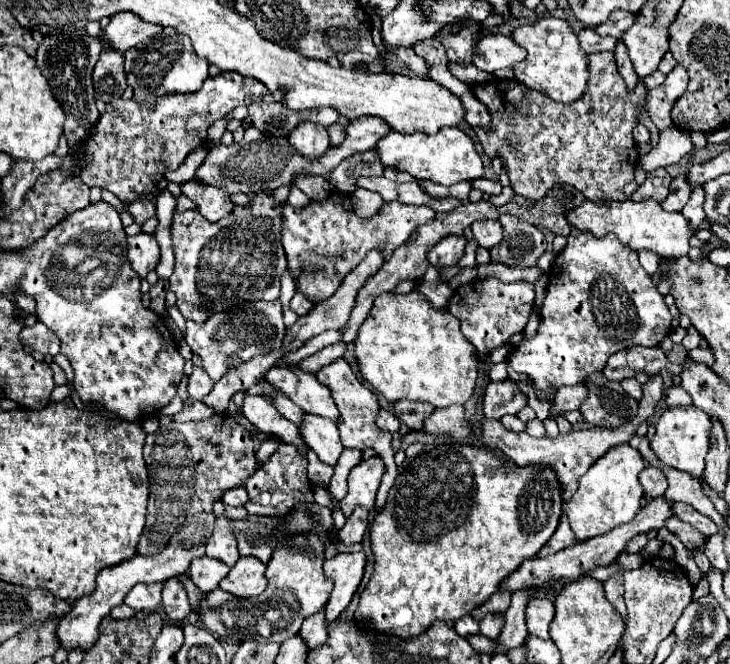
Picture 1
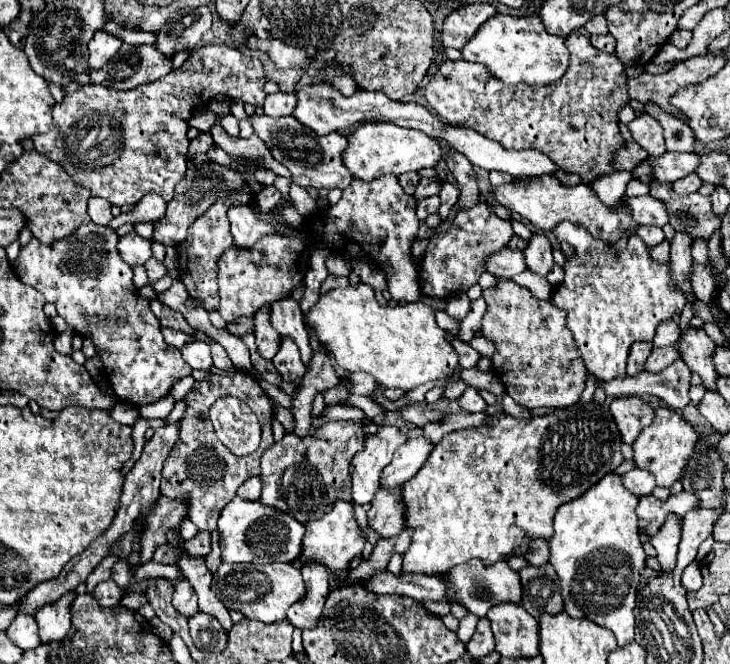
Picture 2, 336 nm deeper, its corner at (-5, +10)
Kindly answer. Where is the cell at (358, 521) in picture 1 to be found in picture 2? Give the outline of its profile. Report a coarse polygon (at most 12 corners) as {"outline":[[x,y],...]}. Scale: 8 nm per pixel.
{"outline":[[424,436],[394,452],[380,476],[382,490],[396,490],[426,462],[432,446]]}

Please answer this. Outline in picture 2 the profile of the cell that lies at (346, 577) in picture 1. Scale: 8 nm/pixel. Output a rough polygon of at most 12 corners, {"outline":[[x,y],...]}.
{"outline":[[378,490],[368,526],[380,538],[404,530],[400,492]]}

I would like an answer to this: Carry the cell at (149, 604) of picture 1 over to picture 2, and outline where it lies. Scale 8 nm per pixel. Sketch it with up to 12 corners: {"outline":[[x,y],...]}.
{"outline":[[114,580],[100,582],[94,596],[102,606],[116,606],[124,592]]}

